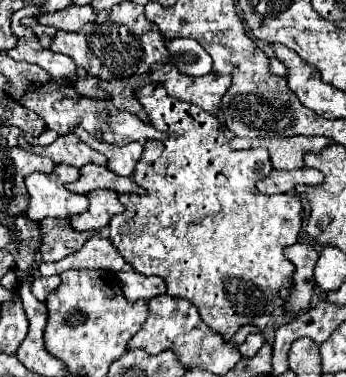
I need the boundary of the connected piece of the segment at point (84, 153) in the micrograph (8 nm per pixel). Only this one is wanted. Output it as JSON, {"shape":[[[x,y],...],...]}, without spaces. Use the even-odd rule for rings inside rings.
{"shape":[[[75,134],[59,136],[49,146],[31,146],[29,142],[25,142],[25,138],[19,138],[19,146],[37,156],[51,158],[55,164],[69,164],[75,168],[83,168],[85,164],[93,162],[99,166],[107,166],[107,158],[101,152],[95,152],[89,146],[85,146]]]}

